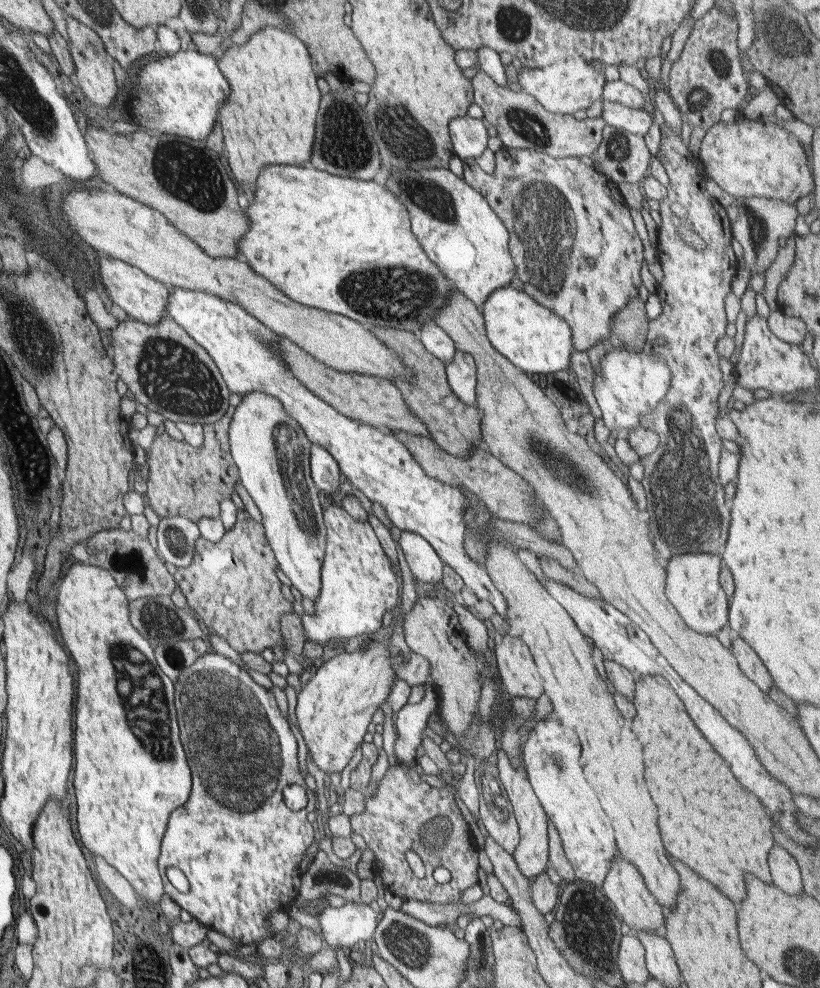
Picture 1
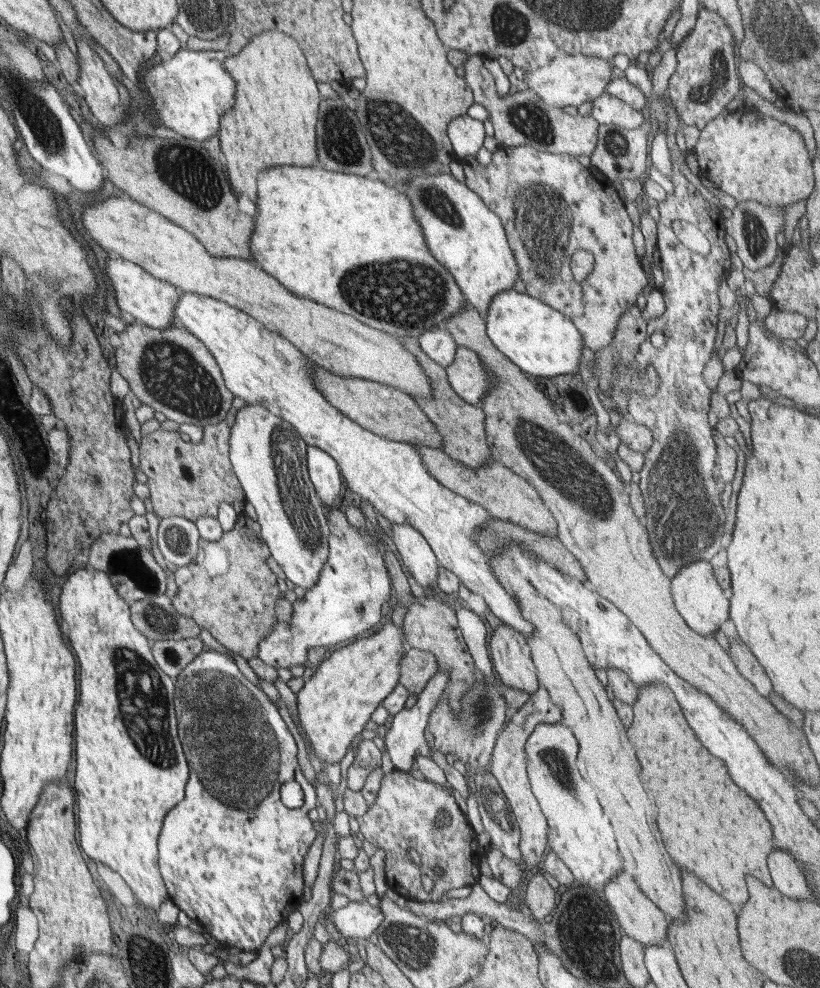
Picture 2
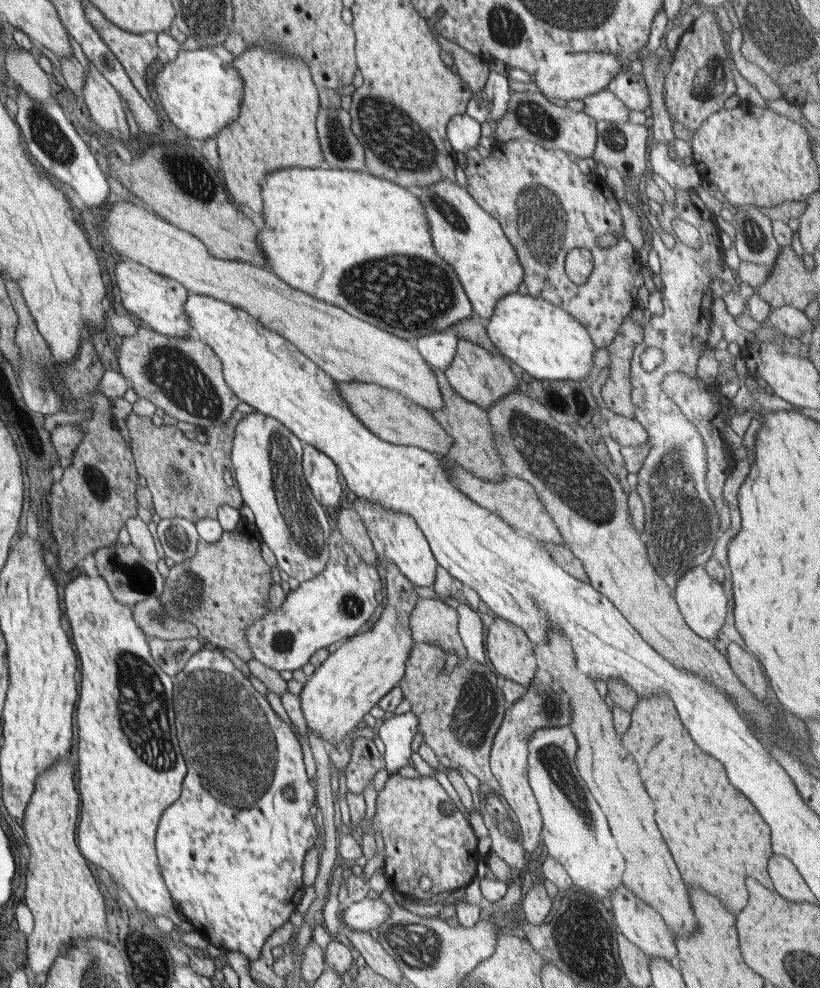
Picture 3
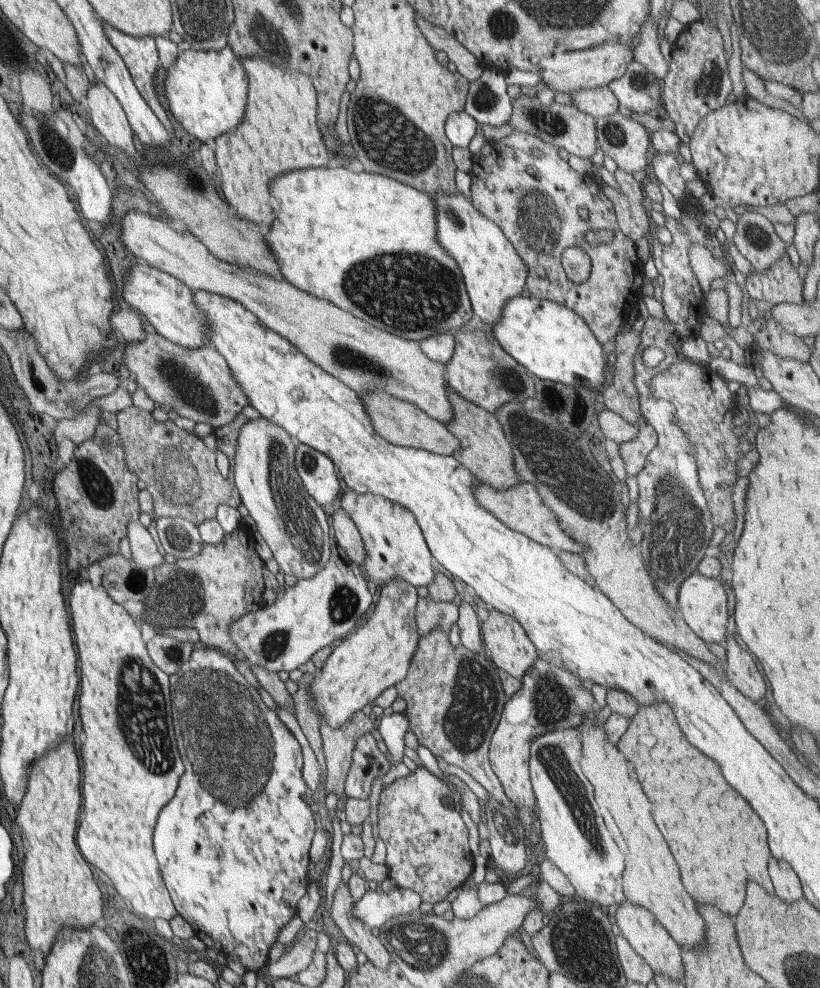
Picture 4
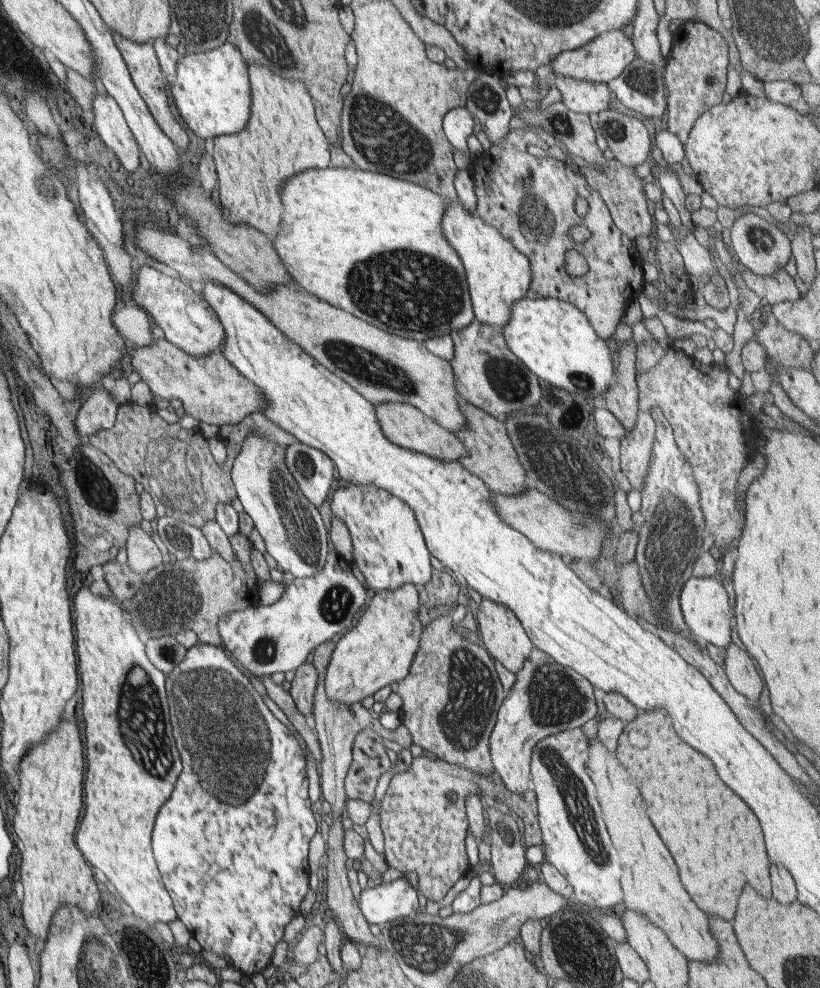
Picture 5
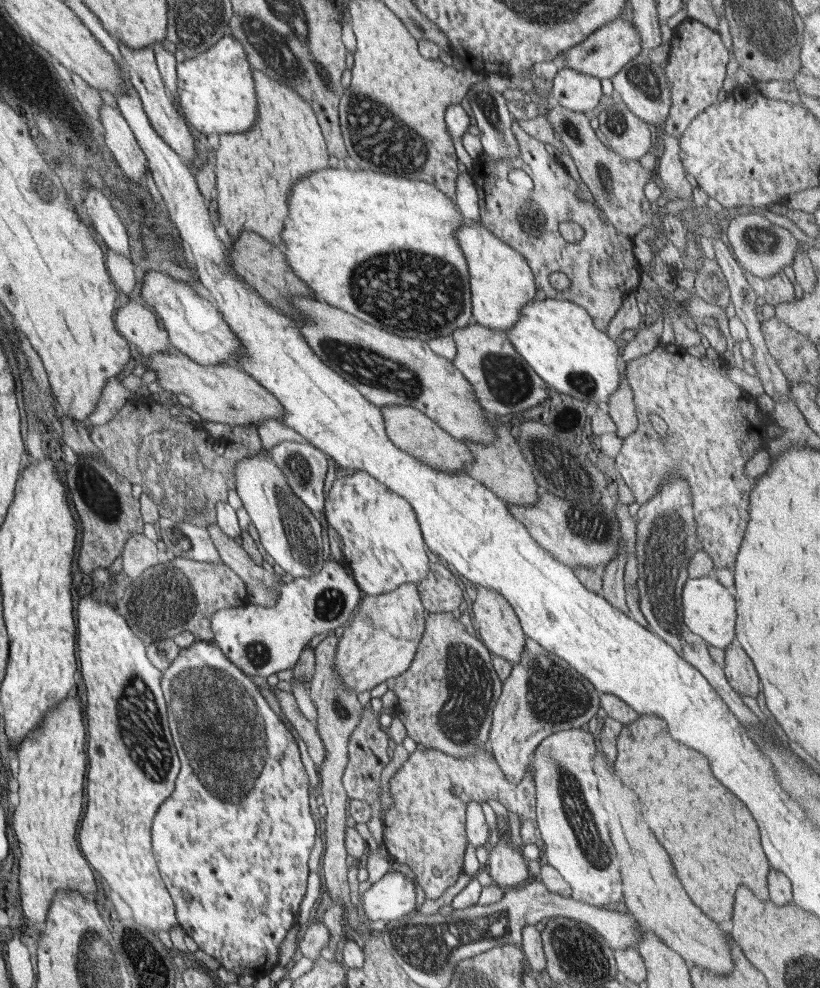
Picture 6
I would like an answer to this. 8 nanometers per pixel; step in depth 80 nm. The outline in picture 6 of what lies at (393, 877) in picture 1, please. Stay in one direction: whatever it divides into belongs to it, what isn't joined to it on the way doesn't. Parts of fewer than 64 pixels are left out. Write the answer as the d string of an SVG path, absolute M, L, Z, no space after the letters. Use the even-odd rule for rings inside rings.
M490 746L479 748L467 758L448 756L433 748L419 747L409 754L408 761L389 780L394 803L385 812L383 842L389 859L406 864L416 875L426 899L435 901L444 891L456 884L463 873L464 855L468 846L465 824L467 804L486 802L493 798L520 819L522 846L534 844L541 851L544 841L540 836L536 818L536 793L533 766L529 764L525 778L514 784L507 779L491 753Z

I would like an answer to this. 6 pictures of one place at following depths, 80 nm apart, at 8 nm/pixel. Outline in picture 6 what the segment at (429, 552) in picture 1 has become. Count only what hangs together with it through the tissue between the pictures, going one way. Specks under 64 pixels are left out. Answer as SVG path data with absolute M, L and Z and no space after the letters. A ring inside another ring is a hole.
M365 470L358 472L332 472L335 481L325 499L325 510L328 524L335 528L344 544L344 556L351 575L362 592L367 595L379 595L396 590L400 585L422 582L428 574L430 562L424 548L425 540L421 533L413 507L399 493L388 490Z

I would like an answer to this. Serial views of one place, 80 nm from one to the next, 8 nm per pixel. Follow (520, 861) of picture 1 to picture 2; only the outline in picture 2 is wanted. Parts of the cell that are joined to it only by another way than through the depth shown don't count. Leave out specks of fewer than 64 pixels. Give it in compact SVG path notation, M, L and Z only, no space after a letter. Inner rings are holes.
M539 682L539 689L530 693L531 697L518 711L513 711L512 717L504 731L500 731L492 756L492 776L503 790L508 804L511 806L521 832L520 853L522 854L521 868L529 873L532 868L542 864L546 856L548 846L549 828L547 818L541 811L539 802L534 796L527 775L525 742L534 732L535 726L540 723L560 723L563 720L563 712L559 704L556 704L549 695L547 688Z

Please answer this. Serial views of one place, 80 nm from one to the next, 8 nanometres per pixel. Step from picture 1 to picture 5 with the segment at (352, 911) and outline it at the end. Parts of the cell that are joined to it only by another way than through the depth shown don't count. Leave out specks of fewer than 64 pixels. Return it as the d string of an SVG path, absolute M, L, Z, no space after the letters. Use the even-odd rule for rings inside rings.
M403 876L390 883L369 886L361 891L358 902L364 919L381 927L385 922L419 911L418 894Z

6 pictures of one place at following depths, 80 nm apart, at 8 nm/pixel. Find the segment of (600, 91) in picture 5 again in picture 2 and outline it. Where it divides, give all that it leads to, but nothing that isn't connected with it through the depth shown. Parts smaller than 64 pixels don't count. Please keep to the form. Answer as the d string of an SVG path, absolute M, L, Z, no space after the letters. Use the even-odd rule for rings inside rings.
M602 93L596 100L592 100L592 115L599 124L614 124L624 128L638 128L648 121L644 120L643 111L632 108L623 100Z

